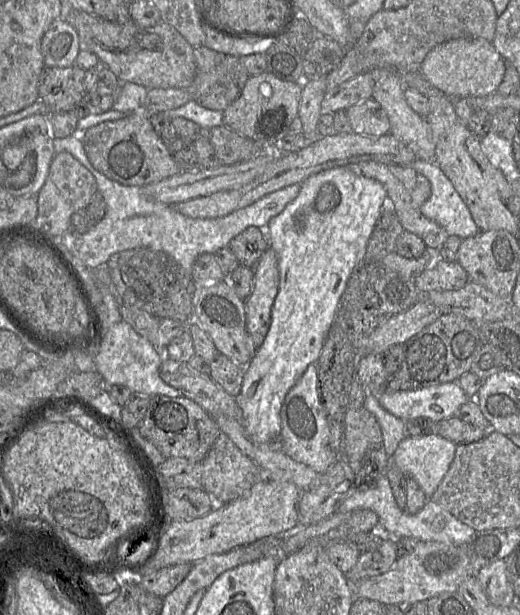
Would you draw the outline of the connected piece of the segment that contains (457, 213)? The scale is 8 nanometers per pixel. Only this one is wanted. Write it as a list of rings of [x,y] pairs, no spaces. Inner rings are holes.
[[[416,159],[409,166],[425,176],[431,184],[430,197],[421,207],[421,212],[424,216],[443,227],[449,236],[456,235],[463,240],[479,233],[479,227],[472,218],[468,206],[457,192],[450,179],[434,161]]]

